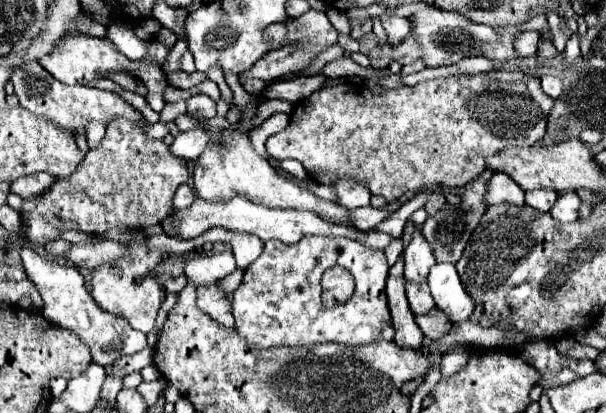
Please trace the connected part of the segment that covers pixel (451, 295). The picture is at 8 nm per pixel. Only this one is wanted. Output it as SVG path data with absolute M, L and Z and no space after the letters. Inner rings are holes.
M439 262L429 272L429 288L435 300L435 306L447 314L451 322L469 320L475 310L473 298L465 292L455 264Z

